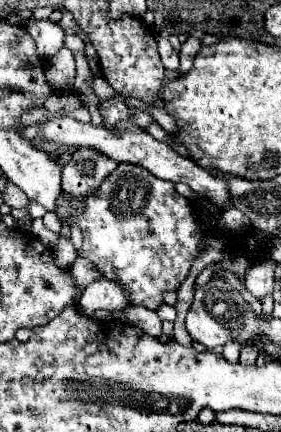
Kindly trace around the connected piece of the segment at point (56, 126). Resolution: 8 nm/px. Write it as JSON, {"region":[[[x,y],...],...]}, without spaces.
{"region":[[[65,116],[65,118],[55,118],[55,120],[47,122],[43,126],[39,138],[61,144],[61,146],[67,144],[69,148],[81,148],[81,146],[83,148],[95,148],[97,152],[103,152],[107,158],[111,158],[115,162],[129,162],[129,164],[135,164],[135,166],[149,170],[157,178],[163,178],[163,180],[169,180],[169,182],[183,182],[183,184],[191,186],[197,194],[207,196],[211,202],[215,202],[223,210],[225,210],[225,204],[231,202],[225,180],[211,176],[205,168],[197,166],[191,158],[177,154],[167,142],[155,140],[143,128],[131,128],[131,124],[119,124],[119,132],[111,132],[111,128],[107,130],[107,128],[103,128],[103,124],[99,124],[99,126],[83,124],[83,122],[77,122],[77,120]]]}

